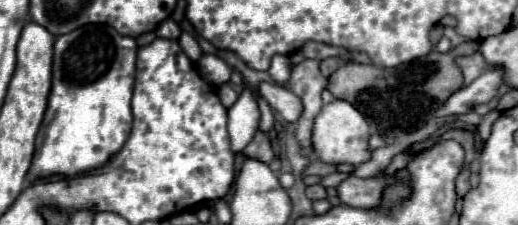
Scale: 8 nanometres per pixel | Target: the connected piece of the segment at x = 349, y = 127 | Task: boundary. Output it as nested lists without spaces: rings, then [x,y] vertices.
[[[334,100],[332,104],[324,106],[322,112],[314,118],[314,130],[312,130],[312,148],[314,154],[320,162],[326,164],[352,164],[358,166],[366,160],[370,160],[370,150],[368,150],[368,122],[366,118],[348,102],[344,100]]]

